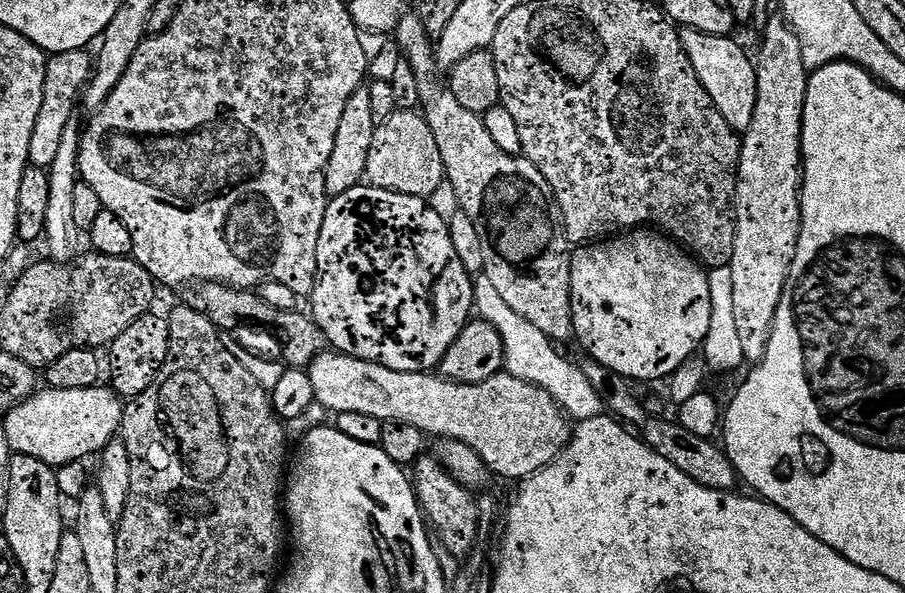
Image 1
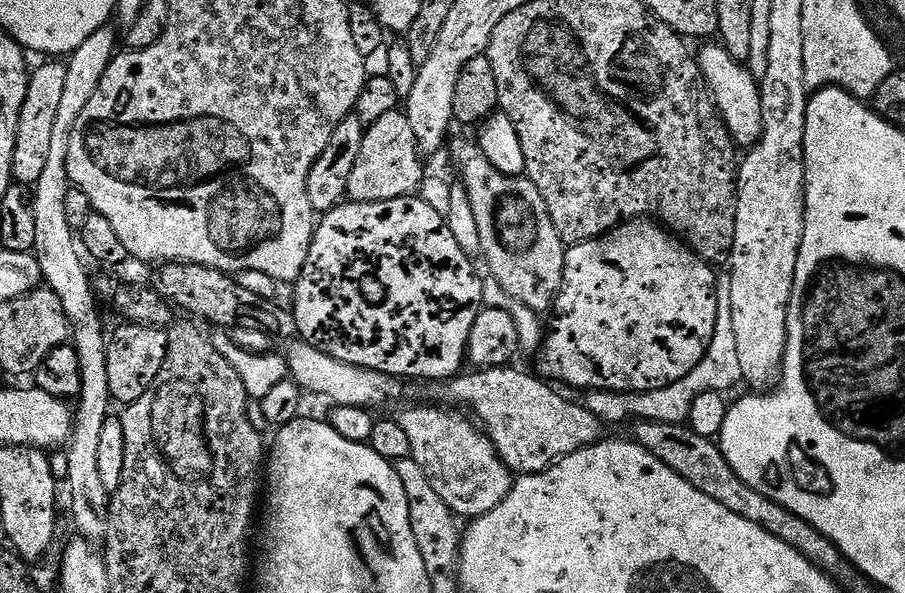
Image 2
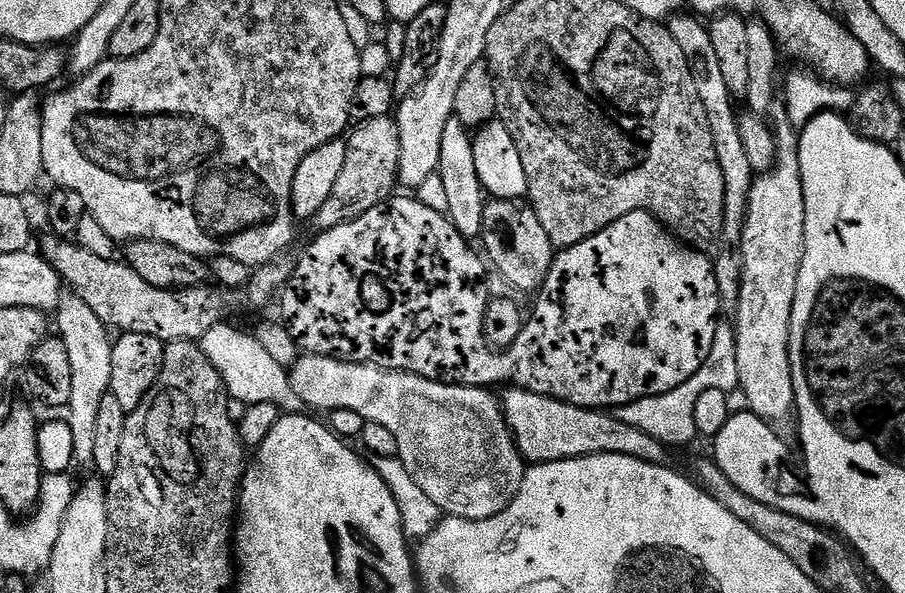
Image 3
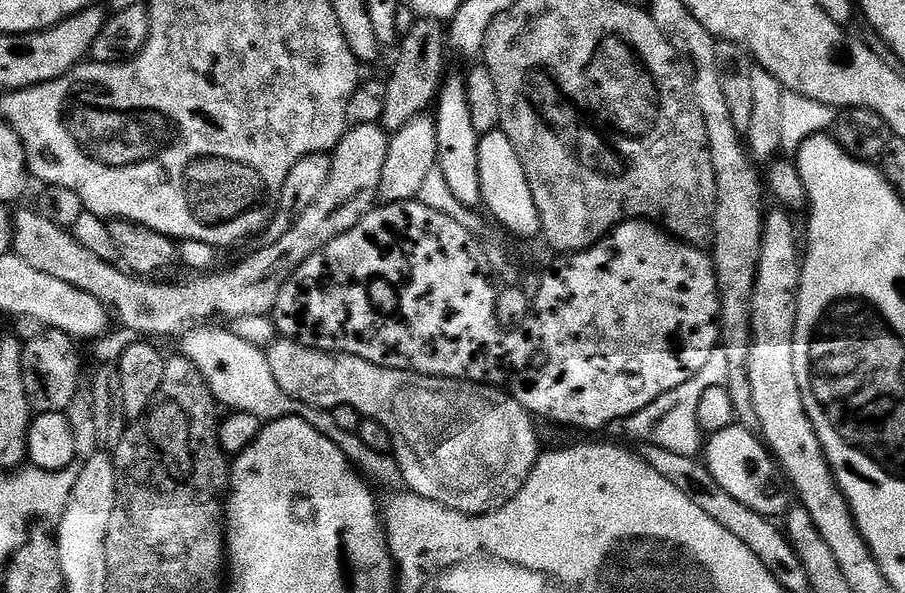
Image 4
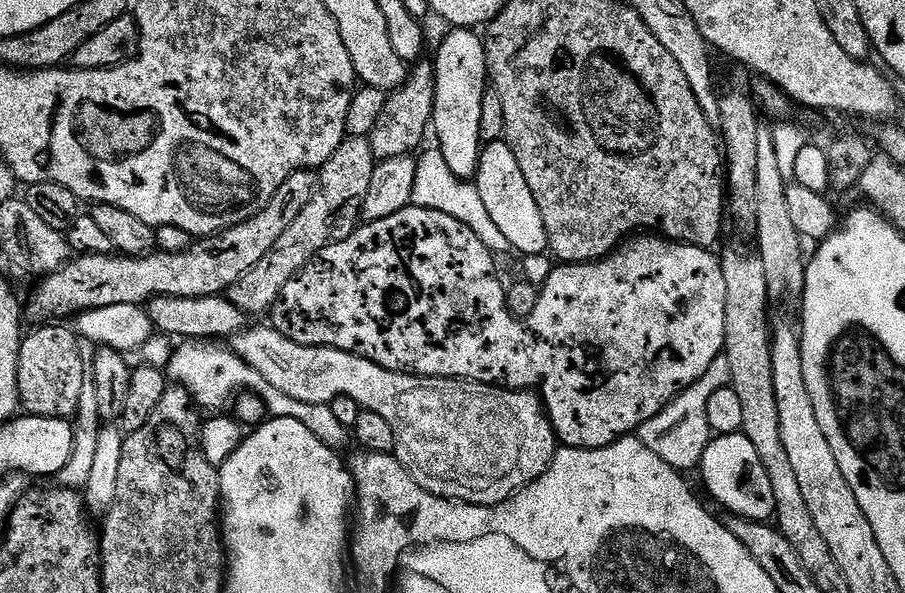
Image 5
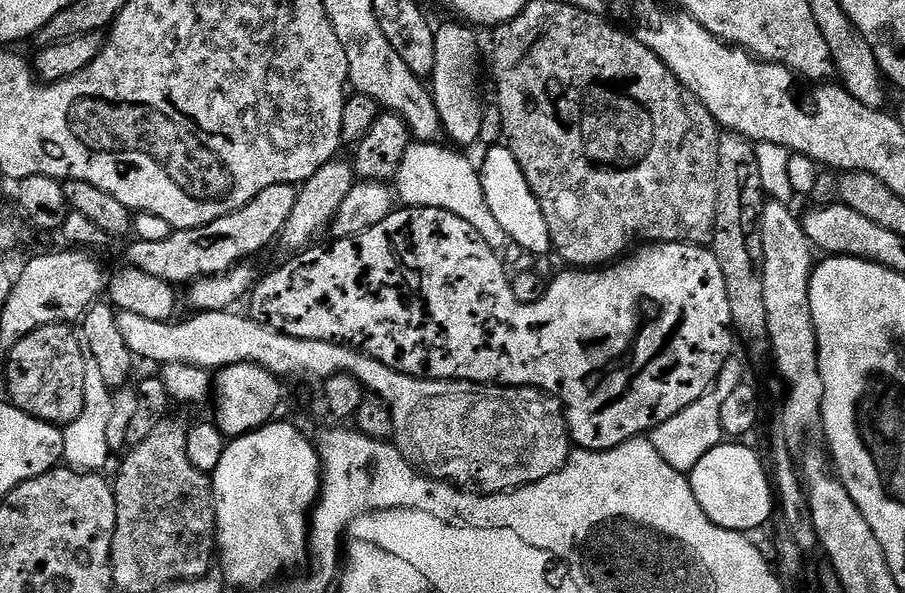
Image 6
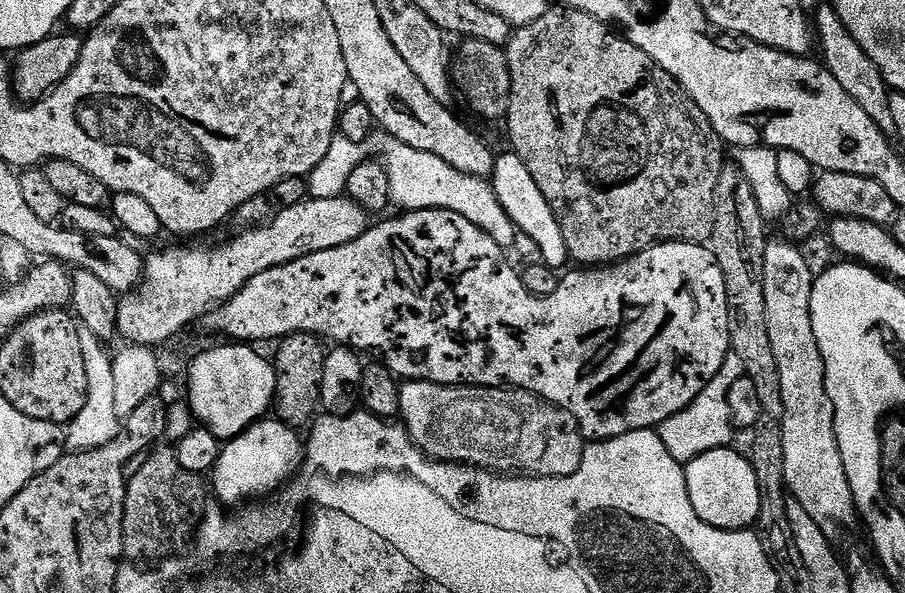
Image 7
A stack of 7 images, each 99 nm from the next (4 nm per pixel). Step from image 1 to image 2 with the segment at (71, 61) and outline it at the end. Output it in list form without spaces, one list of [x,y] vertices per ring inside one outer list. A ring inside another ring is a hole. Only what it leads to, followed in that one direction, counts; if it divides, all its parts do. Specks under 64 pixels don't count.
[[[48,62],[41,68],[33,67],[28,77],[26,102],[22,102],[22,114],[18,122],[18,138],[14,142],[12,178],[17,185],[34,186],[42,178],[46,157],[50,154],[50,138],[54,135],[54,118],[58,118],[58,102],[62,102],[62,90],[66,87],[66,67],[60,62]]]

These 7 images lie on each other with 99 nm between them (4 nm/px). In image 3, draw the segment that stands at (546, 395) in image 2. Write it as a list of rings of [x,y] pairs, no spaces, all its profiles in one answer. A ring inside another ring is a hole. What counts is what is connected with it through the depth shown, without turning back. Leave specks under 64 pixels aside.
[[[509,387],[502,396],[502,407],[508,428],[516,440],[521,456],[529,465],[549,464],[570,458],[597,456],[598,454],[626,454],[638,462],[669,463],[668,445],[658,442],[634,426],[626,426],[615,414],[598,408],[579,408],[530,390]]]

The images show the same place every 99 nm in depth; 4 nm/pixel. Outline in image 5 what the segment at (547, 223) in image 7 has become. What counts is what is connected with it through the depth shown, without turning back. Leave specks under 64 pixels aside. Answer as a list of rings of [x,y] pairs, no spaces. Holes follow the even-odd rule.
[[[496,140],[481,149],[479,168],[474,177],[476,189],[482,195],[482,202],[497,223],[498,230],[505,235],[509,247],[526,256],[544,254],[548,249],[548,239],[543,225],[542,212],[534,200],[534,194],[518,167],[514,152],[503,140]]]

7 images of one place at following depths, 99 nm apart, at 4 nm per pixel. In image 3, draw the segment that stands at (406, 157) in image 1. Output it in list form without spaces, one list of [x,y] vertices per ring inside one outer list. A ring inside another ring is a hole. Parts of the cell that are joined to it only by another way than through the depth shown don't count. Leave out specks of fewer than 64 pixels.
[[[383,116],[382,118],[374,118],[373,120],[357,123],[355,127],[351,129],[351,132],[353,131],[352,137],[350,137],[350,132],[346,140],[348,149],[336,179],[334,194],[317,207],[321,207],[316,212],[317,229],[323,230],[344,224],[350,219],[350,213],[353,217],[360,216],[366,210],[383,204],[385,200],[389,199],[397,191],[398,177],[400,175],[400,139],[398,138],[398,126],[395,119],[392,116]]]

